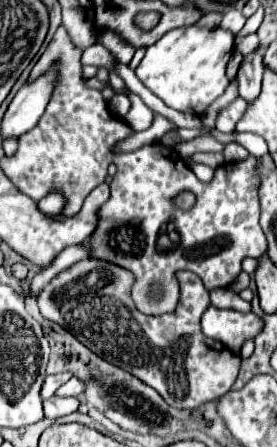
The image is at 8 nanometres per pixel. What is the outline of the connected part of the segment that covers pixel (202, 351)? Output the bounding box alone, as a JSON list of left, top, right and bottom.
[38,258,240,408]

